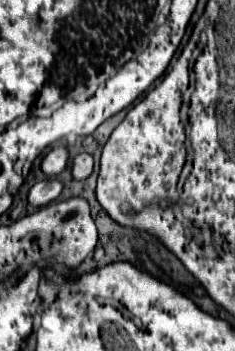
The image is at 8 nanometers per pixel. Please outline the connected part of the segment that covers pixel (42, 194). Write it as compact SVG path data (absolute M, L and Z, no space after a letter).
M44 179L38 181L30 191L28 191L28 203L32 207L44 207L48 203L52 203L62 191L62 183L56 179Z

